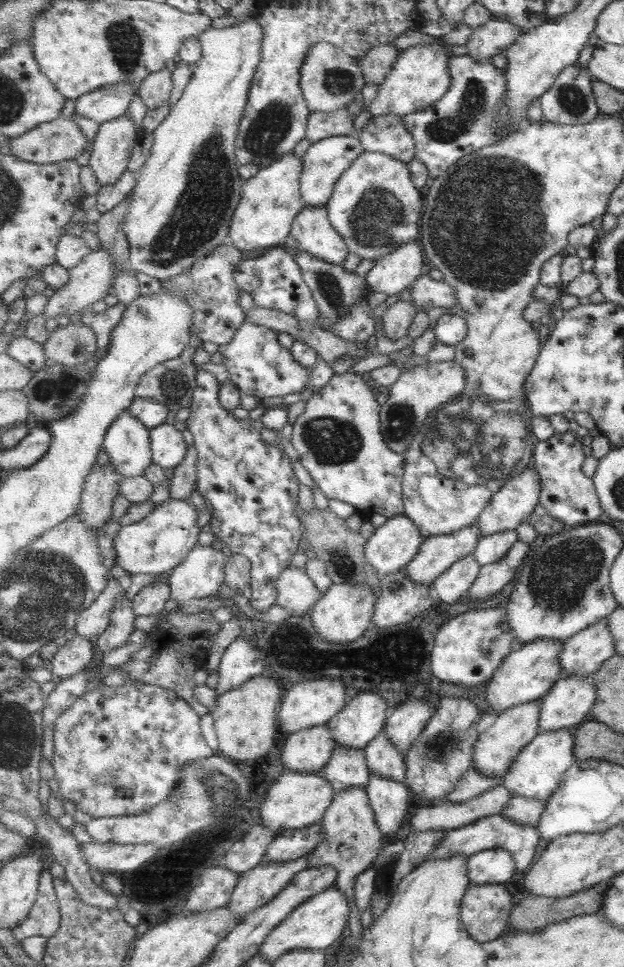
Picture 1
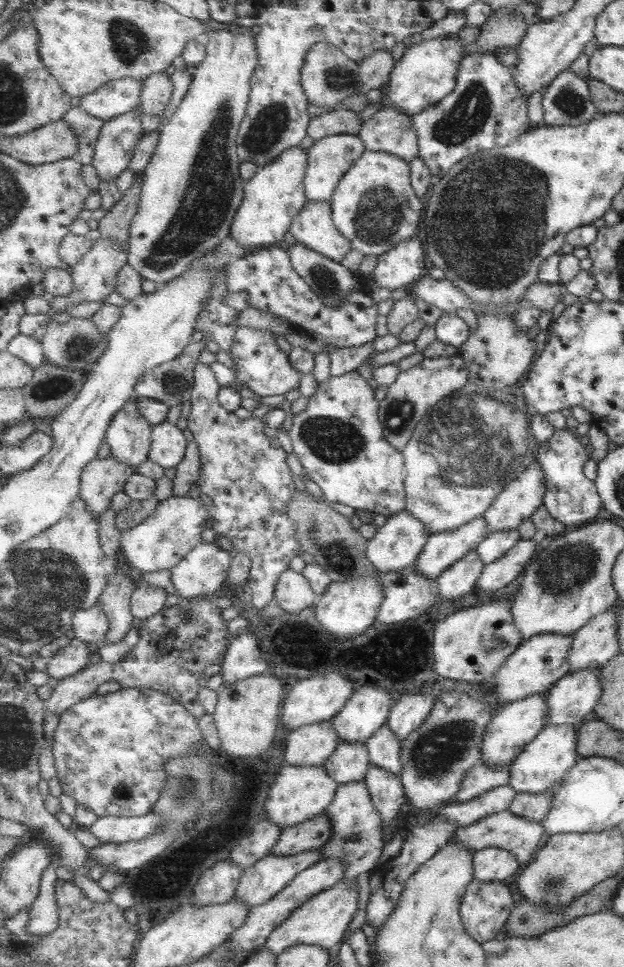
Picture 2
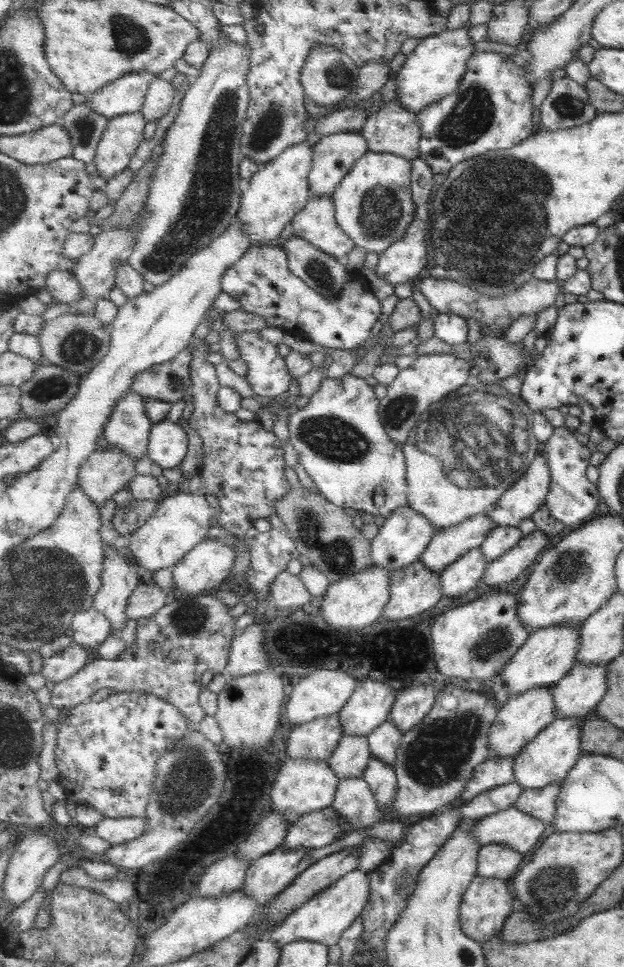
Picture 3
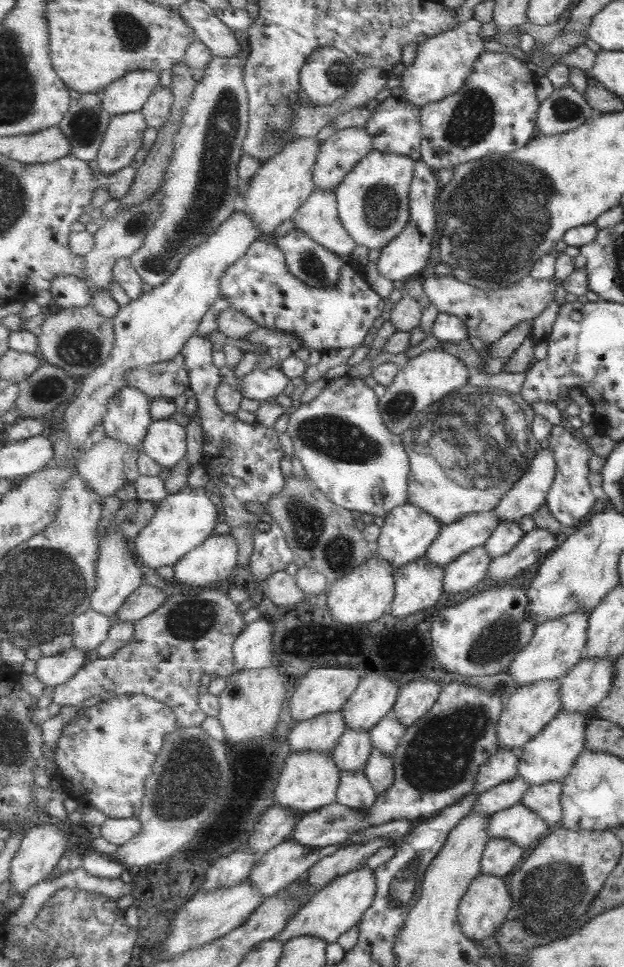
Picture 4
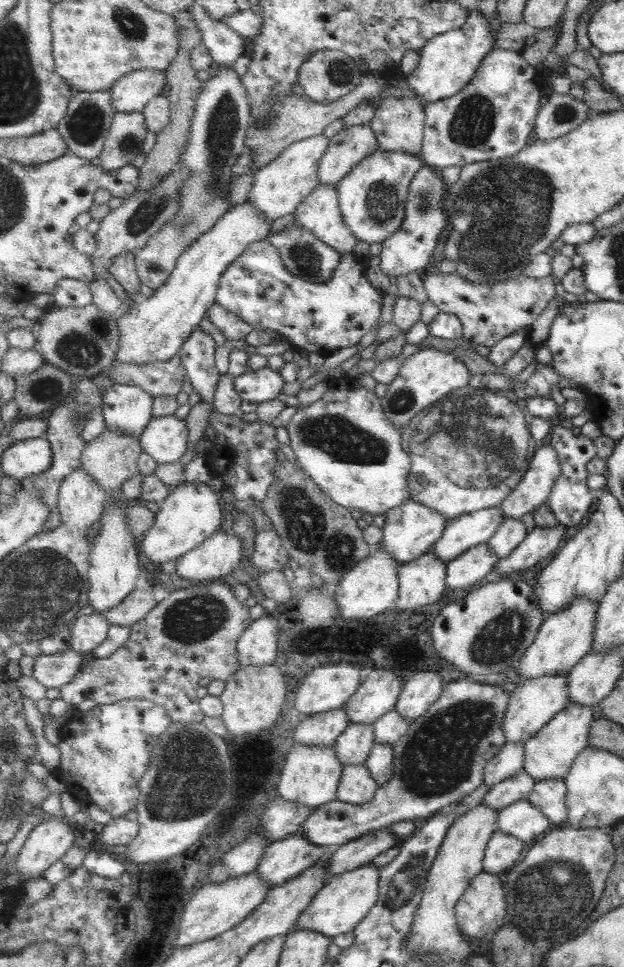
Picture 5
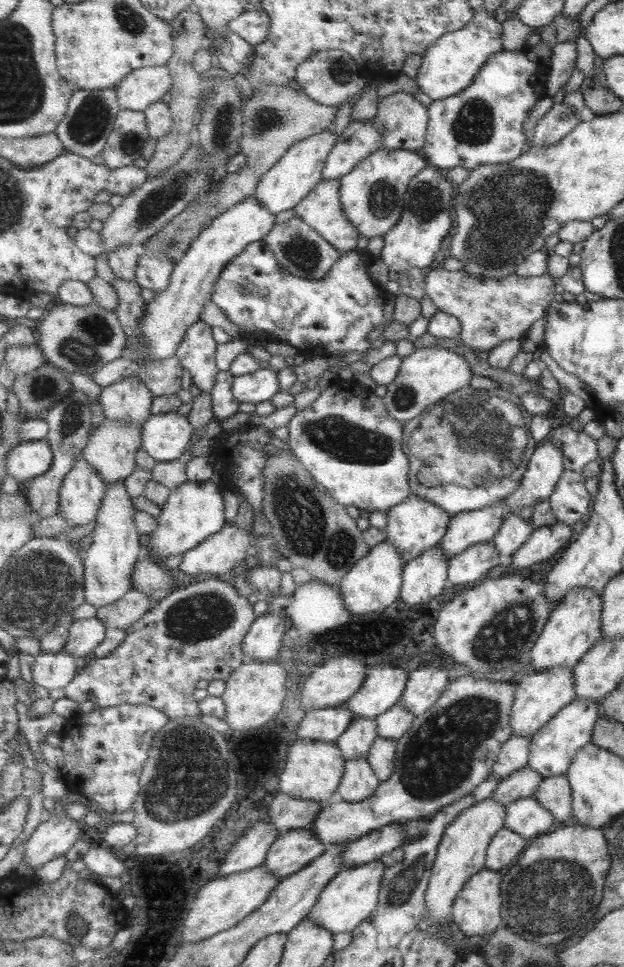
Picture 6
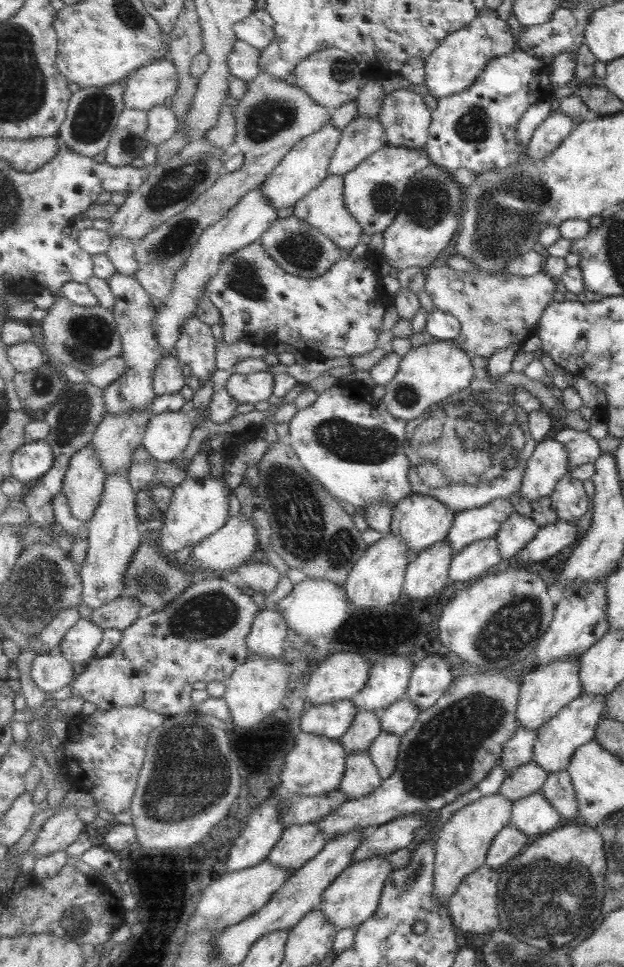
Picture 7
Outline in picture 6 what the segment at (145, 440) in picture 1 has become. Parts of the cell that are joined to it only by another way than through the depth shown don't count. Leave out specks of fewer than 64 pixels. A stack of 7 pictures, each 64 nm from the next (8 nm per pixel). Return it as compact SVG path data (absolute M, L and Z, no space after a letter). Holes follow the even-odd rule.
M137 377L103 388L101 405L106 419L143 426L153 414L154 396L149 387Z

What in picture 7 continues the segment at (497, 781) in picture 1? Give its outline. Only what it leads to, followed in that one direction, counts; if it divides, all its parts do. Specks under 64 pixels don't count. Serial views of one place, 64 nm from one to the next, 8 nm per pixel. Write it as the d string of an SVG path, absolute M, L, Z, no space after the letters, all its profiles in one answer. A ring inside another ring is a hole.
M518 727L514 737L504 746L501 764L510 774L519 766L534 761L534 746L538 737L538 730Z

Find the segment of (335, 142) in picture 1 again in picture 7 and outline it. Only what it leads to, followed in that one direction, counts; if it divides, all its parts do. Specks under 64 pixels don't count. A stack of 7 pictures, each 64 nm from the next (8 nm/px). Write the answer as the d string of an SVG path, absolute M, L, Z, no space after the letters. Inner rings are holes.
M378 116L353 119L342 130L339 146L329 167L330 175L347 175L387 144L388 132Z

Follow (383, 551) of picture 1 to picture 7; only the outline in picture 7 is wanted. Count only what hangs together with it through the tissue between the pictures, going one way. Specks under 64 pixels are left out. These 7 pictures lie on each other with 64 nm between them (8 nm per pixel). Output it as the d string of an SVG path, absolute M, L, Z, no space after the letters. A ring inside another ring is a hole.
M413 492L407 499L400 500L394 506L391 534L401 536L407 542L410 546L412 559L426 548L448 539L454 520L456 520L456 513L452 508L443 504L442 500L437 500L434 496Z

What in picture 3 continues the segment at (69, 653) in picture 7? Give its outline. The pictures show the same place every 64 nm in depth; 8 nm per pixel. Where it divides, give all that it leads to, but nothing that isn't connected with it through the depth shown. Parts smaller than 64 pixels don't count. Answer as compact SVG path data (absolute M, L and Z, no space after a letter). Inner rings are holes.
M94 606L73 617L73 642L85 646L90 651L96 650L112 634L112 621Z

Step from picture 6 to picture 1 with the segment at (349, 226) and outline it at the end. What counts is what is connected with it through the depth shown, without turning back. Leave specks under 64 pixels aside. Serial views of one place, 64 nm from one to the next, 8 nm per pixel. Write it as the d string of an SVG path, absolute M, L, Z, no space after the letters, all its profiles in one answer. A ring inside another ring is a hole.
M326 206L305 207L296 216L291 235L299 244L297 249L310 252L331 264L342 265L350 252L344 236L332 225Z

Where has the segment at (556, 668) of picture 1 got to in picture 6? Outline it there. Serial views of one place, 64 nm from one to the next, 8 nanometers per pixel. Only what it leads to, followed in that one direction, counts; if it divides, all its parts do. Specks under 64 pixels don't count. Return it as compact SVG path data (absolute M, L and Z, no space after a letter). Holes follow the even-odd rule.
M575 587L572 591L569 591L568 595L565 595L564 598L566 599L552 609L549 622L531 651L531 664L536 670L535 673L548 671L550 668L555 667L574 667L592 650L604 635L602 631L602 612L604 604L602 596L597 591Z

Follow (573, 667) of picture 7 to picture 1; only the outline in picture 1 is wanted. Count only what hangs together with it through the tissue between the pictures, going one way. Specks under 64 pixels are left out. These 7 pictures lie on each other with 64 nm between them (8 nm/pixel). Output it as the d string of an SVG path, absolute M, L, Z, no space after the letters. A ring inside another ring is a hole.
M541 700L523 703L497 714L495 721L480 735L474 748L474 766L488 777L503 777L508 774L517 756L541 733Z

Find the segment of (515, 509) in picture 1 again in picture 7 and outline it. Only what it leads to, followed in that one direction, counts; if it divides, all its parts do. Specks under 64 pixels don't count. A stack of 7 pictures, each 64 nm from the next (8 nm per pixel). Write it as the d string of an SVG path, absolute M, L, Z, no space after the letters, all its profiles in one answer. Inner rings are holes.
M557 440L539 442L529 460L520 496L529 500L549 497L555 492L556 484L569 473L568 448Z

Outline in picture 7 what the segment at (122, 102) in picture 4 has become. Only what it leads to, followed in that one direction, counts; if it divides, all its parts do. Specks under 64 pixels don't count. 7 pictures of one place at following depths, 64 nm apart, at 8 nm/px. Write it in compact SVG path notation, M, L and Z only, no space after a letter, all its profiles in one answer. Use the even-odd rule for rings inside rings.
M170 57L139 67L126 79L126 106L148 111L175 96L179 85L179 71Z

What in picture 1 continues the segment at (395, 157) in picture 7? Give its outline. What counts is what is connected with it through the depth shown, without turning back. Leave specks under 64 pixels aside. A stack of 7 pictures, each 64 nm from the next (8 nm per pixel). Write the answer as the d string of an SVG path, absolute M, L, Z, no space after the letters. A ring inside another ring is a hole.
M364 150L351 167L341 175L333 191L332 200L326 204L332 225L344 236L350 252L361 258L380 259L395 252L401 245L417 242L419 220L424 209L423 190L413 182L408 163L384 152Z

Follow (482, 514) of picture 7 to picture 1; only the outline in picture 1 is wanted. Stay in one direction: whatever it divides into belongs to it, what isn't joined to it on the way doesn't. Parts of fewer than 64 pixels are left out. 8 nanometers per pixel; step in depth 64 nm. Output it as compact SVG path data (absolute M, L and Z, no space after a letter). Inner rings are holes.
M477 523L449 535L431 536L406 567L407 574L419 584L432 586L452 564L473 553L481 538Z

